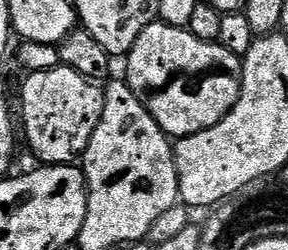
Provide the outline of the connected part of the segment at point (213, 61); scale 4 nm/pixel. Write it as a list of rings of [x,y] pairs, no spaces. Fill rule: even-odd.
[[[158,19],[141,31],[137,43],[126,54],[127,86],[134,91],[137,99],[153,115],[153,119],[167,134],[168,138],[178,139],[205,131],[216,125],[233,108],[239,98],[243,82],[243,62],[233,51],[229,51],[218,41],[202,41],[190,29],[178,25],[166,25]]]

